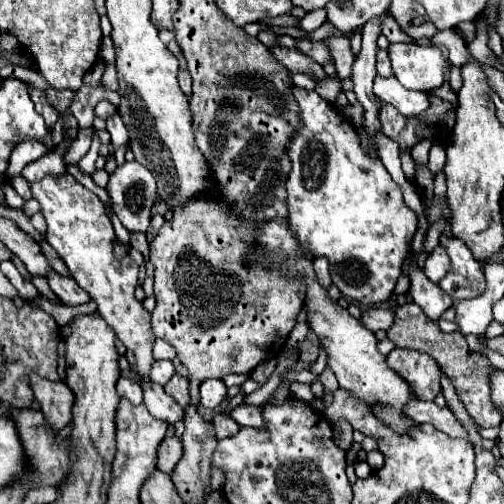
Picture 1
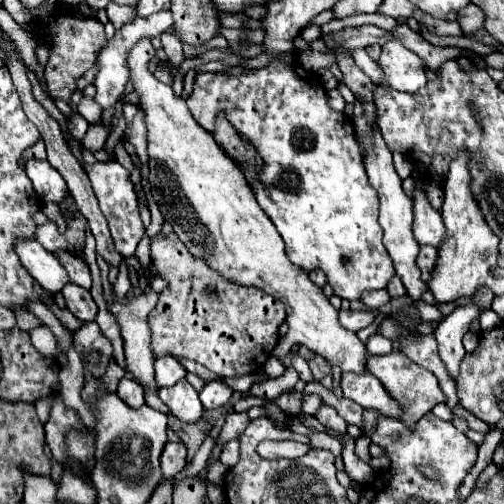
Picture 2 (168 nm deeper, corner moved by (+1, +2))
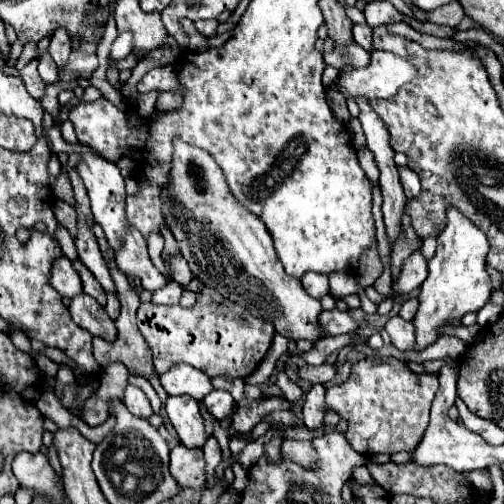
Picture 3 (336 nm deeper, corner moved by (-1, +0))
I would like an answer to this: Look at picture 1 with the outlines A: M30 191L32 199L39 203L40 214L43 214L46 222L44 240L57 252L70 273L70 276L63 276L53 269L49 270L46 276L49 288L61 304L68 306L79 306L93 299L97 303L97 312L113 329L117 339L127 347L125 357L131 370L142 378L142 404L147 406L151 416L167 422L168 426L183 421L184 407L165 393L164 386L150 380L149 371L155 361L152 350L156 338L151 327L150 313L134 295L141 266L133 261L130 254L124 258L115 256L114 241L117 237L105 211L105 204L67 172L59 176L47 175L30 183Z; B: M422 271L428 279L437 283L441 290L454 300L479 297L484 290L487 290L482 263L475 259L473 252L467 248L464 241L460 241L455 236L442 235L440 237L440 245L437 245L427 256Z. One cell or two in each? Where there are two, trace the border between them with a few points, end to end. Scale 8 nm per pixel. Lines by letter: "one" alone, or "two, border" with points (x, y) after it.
A: two, border (69, 276), (81, 287), (91, 299)
B: two, border (440, 245), (446, 249), (447, 256), (450, 259), (450, 267), (438, 284)

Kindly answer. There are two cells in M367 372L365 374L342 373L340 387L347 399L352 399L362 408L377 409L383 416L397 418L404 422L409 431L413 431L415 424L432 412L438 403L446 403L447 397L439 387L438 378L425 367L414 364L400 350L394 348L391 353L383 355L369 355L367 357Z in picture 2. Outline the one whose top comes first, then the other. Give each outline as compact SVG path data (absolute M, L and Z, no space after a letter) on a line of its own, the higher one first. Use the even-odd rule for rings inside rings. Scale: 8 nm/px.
M394 348L391 353L383 355L369 355L367 357L367 373L371 373L378 381L382 383L390 398L397 401L402 408L402 416L399 416L399 422L404 422L409 431L413 431L415 424L426 415L432 412L432 408L438 403L446 403L447 397L439 387L438 378L425 367L414 364L414 361L408 359L400 350Z
M371 373L340 375L340 387L347 399L352 399L362 408L377 409L383 416L399 418L402 408L397 401L390 398L386 388Z

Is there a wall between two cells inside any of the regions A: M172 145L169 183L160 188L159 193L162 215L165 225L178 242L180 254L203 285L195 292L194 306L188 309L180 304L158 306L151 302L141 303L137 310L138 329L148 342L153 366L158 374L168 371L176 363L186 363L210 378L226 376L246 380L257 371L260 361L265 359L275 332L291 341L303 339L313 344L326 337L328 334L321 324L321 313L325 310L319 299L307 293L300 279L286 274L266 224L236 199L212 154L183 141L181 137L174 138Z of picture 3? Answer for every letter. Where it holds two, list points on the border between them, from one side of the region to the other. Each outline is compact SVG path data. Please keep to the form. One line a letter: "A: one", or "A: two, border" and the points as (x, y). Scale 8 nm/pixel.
A: two, border (203, 285), (206, 284), (228, 299), (241, 304), (255, 316), (270, 321), (275, 331)

